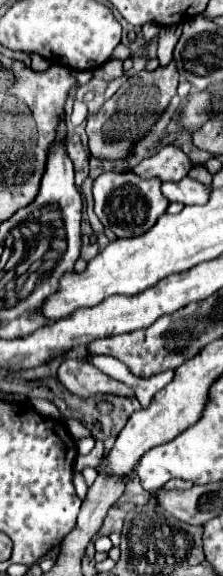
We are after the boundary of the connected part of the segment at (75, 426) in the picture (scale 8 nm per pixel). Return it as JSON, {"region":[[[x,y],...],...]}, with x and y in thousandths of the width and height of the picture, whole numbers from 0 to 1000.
{"region":[[[291,729],[291,736],[300,736],[309,753],[318,753],[336,764],[381,760],[381,757],[408,757],[408,753],[390,750],[390,743],[372,743],[372,736],[363,736],[354,729]]]}

